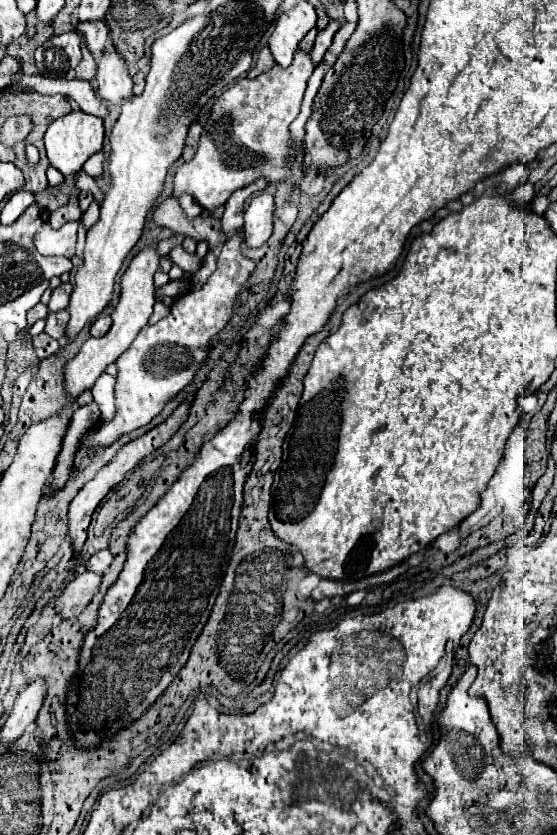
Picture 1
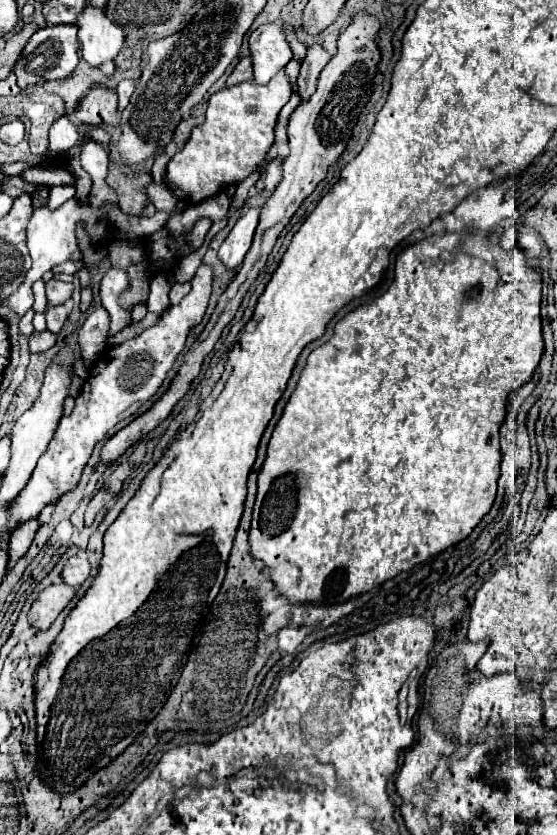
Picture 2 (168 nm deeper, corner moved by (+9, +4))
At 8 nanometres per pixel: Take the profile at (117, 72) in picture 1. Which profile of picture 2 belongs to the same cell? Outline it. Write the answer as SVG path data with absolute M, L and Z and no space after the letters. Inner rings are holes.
M87 5L79 15L77 27L83 59L93 67L99 67L107 59L115 59L123 47L125 33L121 27L109 21L105 9Z

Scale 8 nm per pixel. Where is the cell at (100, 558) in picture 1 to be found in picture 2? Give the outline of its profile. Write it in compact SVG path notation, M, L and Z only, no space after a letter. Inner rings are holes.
M71 557L63 571L61 571L61 577L63 577L63 583L69 585L69 587L79 587L87 577L89 577L89 561L87 559L81 559L81 557Z

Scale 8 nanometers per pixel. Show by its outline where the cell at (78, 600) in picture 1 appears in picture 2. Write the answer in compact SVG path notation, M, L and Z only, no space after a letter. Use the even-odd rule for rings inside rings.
M57 583L47 587L45 591L39 593L39 597L33 601L29 609L29 625L35 627L37 631L45 631L51 627L55 617L69 605L77 589L65 587L65 583Z

